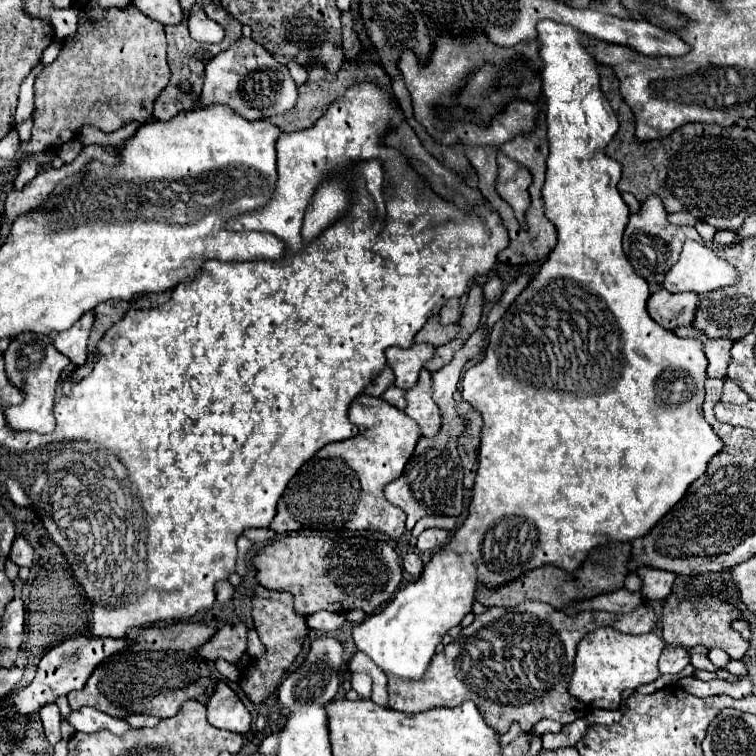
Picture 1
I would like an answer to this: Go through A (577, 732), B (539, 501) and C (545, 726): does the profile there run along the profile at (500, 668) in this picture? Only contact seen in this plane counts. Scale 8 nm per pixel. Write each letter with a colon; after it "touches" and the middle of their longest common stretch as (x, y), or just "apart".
A: touches (573, 720)
B: touches (415, 679)
C: touches (546, 718)

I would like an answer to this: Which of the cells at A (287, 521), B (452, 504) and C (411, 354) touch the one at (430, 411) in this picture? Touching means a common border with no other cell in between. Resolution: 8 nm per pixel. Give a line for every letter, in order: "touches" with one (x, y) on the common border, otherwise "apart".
A: touches (414, 420)
B: touches (438, 408)
C: touches (417, 380)

